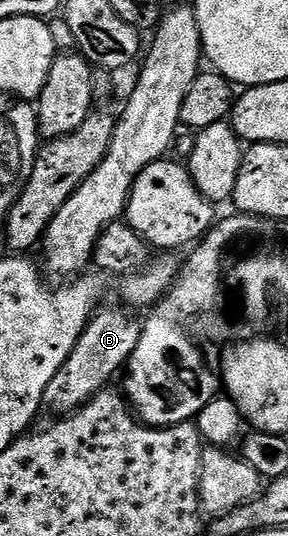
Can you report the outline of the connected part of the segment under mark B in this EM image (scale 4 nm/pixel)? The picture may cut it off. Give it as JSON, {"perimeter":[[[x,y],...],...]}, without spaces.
{"perimeter":[[[122,304],[107,305],[95,310],[90,323],[83,334],[77,339],[69,359],[59,368],[57,375],[49,383],[45,394],[46,404],[56,409],[56,414],[66,415],[86,405],[91,398],[96,397],[100,390],[106,388],[111,376],[122,370],[133,355],[137,343],[143,334],[142,324],[134,321],[128,310]]]}

